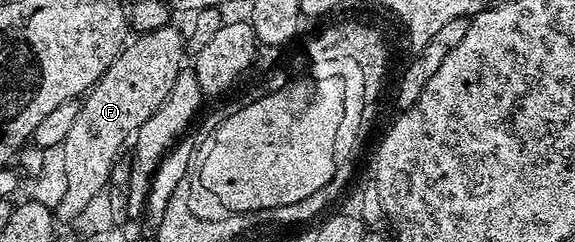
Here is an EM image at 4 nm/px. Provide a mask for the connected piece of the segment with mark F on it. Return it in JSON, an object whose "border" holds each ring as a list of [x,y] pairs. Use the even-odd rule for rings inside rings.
{"border":[[[175,25],[140,33],[121,51],[119,57],[102,73],[91,91],[83,96],[78,117],[66,133],[64,151],[64,179],[68,184],[60,195],[58,215],[75,221],[86,205],[108,186],[112,167],[120,151],[133,138],[144,122],[166,101],[175,78],[186,63],[186,35]],[[185,59],[185,60],[184,60]],[[120,151],[120,152],[119,152]]]}

